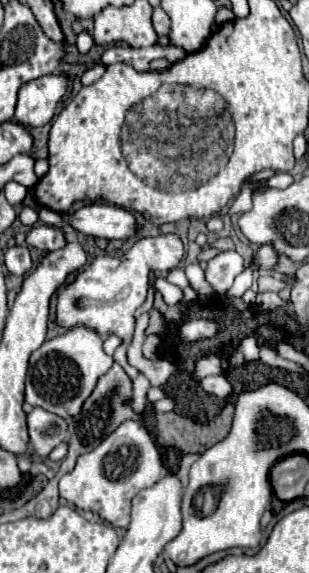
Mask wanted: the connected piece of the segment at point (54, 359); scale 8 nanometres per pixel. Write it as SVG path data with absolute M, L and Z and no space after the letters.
M84 326L70 328L68 332L46 340L38 350L32 352L26 374L24 400L62 418L74 418L96 388L98 378L108 372L112 364L114 360L102 350L102 338L96 332Z

